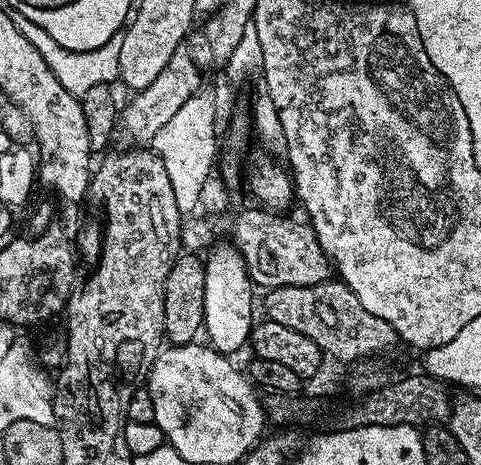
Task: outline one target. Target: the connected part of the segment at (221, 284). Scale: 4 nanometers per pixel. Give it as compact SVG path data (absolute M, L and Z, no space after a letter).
M235 245L220 246L212 255L207 255L205 270L206 304L204 305L203 329L208 330L207 341L213 350L221 354L235 355L235 350L245 349L251 339L254 317L252 318L252 290L254 283L248 274L244 258Z

